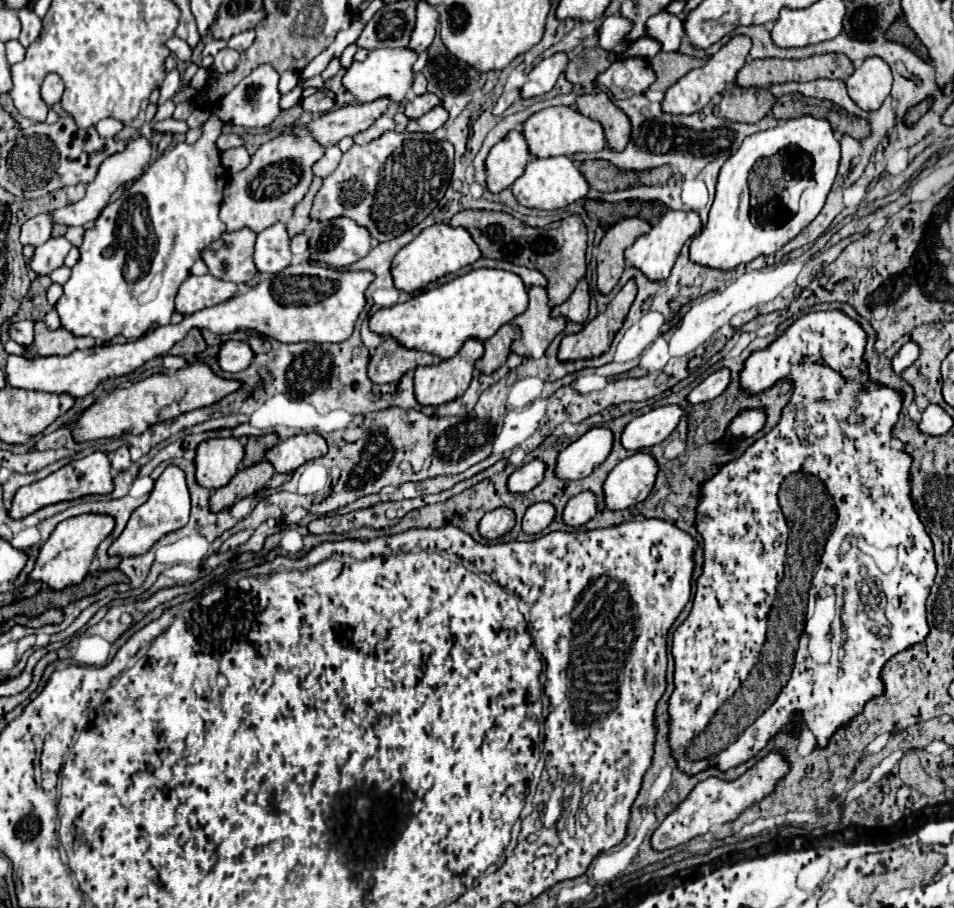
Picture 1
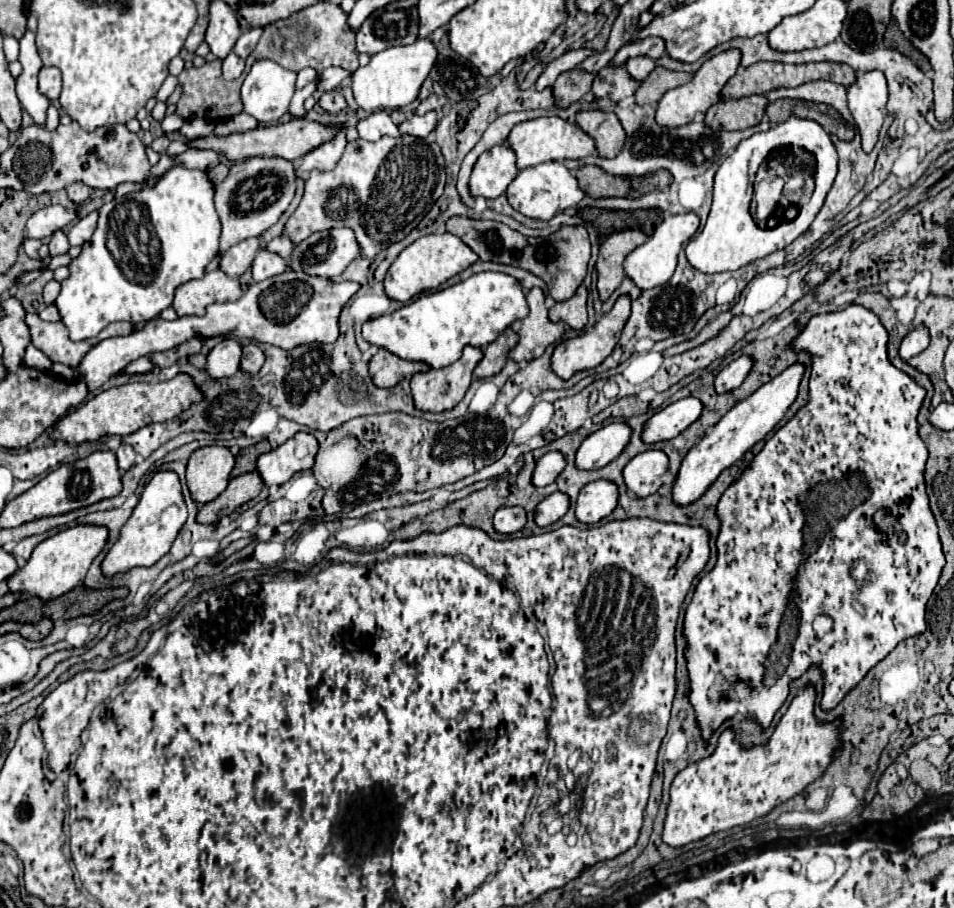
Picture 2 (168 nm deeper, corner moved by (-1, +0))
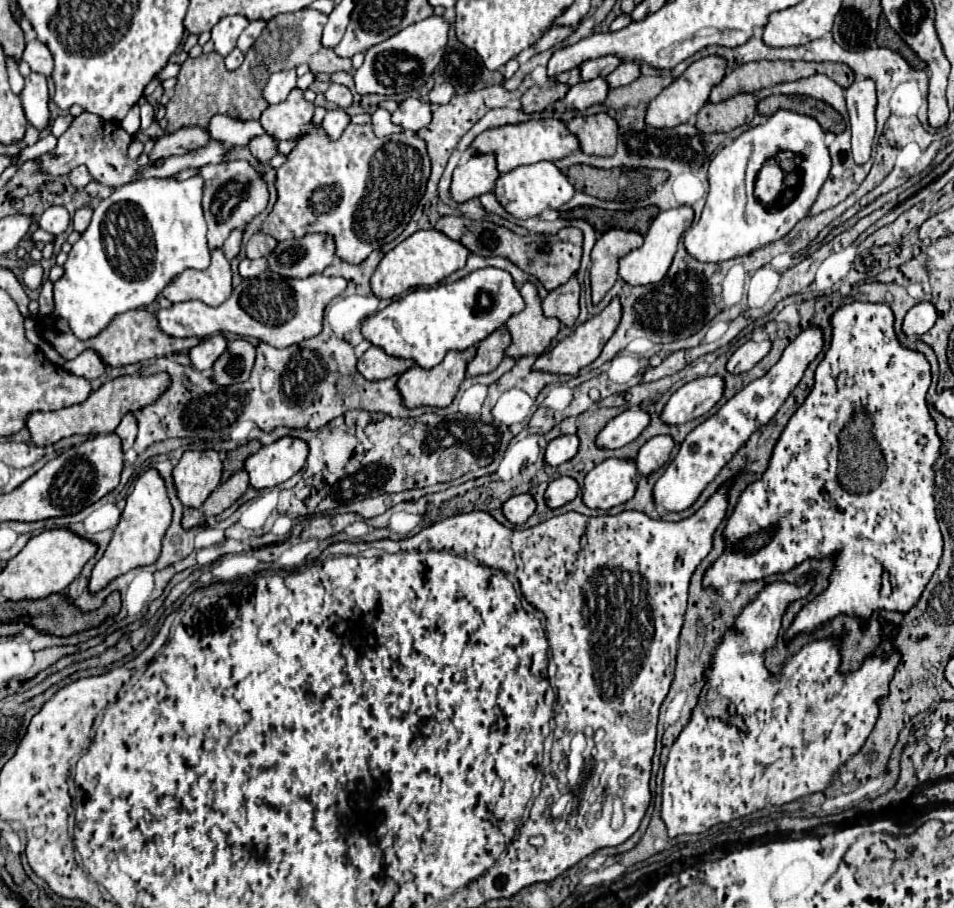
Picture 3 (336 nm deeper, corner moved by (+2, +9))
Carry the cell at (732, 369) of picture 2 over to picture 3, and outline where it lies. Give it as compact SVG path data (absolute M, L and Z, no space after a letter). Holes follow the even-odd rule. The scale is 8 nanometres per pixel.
M748 340L748 342L742 344L742 346L732 354L732 358L728 360L728 364L726 364L728 372L732 372L732 374L748 372L750 368L754 368L754 366L770 352L770 348L772 348L770 340L762 340L762 342Z

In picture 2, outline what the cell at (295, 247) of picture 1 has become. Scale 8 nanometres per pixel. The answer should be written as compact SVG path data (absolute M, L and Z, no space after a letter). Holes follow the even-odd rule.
M281 235L281 237L273 239L273 241L267 245L267 249L269 249L269 251L273 251L273 253L281 255L283 259L289 259L289 257L291 257L293 247L295 247L295 245L293 245L293 241L291 241L289 237L285 237L285 235Z

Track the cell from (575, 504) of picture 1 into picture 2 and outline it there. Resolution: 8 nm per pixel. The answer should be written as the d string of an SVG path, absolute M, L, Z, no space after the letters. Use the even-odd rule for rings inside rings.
M599 479L593 483L587 483L577 497L575 505L575 517L581 523L593 525L607 517L617 505L617 487L611 481Z

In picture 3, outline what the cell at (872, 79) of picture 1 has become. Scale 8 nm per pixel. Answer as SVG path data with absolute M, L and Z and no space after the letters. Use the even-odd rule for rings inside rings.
M856 78L846 90L846 106L852 126L852 156L856 164L866 164L876 130L876 86L868 78Z

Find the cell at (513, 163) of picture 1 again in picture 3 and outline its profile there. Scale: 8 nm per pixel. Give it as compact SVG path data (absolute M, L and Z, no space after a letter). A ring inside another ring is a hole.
M476 154L464 164L456 166L450 184L450 196L454 202L462 204L472 198L478 198L494 188L498 178L496 160L490 154Z

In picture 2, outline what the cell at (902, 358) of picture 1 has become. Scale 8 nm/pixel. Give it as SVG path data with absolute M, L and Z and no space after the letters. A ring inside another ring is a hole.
M913 329L907 333L907 337L901 341L899 347L899 357L903 361L909 361L911 357L919 355L921 351L925 351L929 345L929 331L927 329Z

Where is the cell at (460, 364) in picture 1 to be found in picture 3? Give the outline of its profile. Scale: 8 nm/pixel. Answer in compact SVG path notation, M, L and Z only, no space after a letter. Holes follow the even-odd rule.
M466 348L464 352L448 352L446 358L430 370L414 366L414 368L406 370L404 374L400 374L398 376L398 392L402 394L402 404L406 408L418 408L418 406L446 408L446 406L450 406L464 376L466 376L466 366L474 358L474 354L476 354L476 348Z

